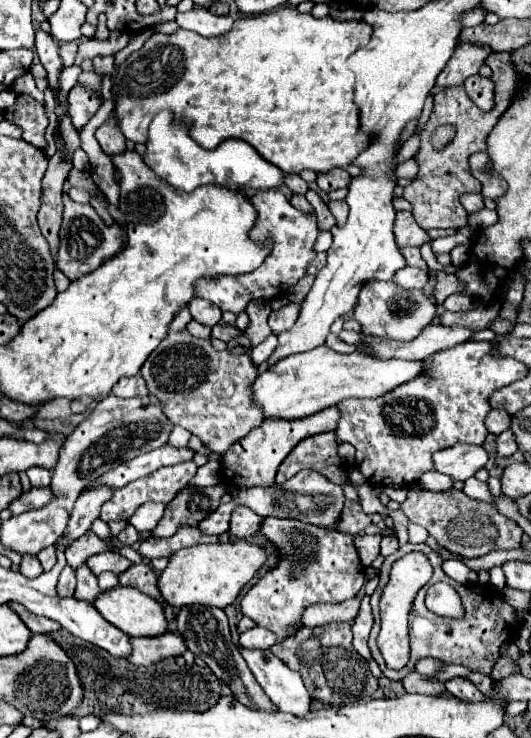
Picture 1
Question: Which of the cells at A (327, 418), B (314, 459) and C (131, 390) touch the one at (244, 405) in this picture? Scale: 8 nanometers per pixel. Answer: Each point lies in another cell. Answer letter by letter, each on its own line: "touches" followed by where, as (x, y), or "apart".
A: touches (244, 436)
B: apart
C: touches (145, 382)

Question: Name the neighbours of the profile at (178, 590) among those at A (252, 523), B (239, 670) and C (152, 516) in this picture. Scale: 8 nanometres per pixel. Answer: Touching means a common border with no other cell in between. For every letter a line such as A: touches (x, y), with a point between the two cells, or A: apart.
A: touches (239, 538)
B: touches (202, 604)
C: apart

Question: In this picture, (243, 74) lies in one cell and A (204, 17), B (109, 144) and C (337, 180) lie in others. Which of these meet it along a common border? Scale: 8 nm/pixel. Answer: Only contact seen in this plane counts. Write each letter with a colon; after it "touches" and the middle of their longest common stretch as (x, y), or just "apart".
A: touches (207, 36)
B: touches (119, 126)
C: touches (336, 168)

